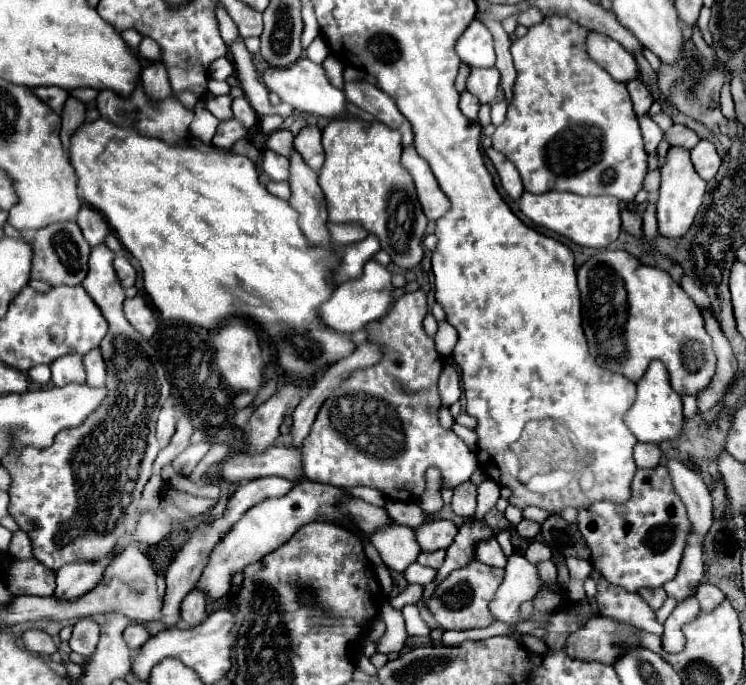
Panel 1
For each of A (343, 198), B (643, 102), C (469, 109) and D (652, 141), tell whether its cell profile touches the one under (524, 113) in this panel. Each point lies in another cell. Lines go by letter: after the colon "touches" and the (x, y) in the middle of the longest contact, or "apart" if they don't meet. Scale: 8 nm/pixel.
A: apart
B: touches (631, 100)
C: apart
D: touches (641, 137)

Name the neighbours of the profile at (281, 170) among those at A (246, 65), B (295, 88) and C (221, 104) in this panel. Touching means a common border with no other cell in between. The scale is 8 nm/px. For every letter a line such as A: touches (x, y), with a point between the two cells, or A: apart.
A: apart
B: apart
C: apart

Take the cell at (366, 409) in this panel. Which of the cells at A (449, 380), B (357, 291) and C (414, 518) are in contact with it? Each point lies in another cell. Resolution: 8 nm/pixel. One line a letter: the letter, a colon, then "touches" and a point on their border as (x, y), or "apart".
A: touches (437, 383)
B: touches (383, 315)
C: touches (401, 500)

